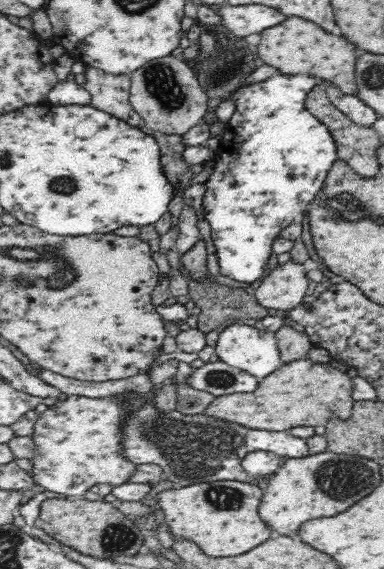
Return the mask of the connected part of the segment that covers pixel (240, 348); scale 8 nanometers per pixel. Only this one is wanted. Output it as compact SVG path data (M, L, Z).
M232 322L222 327L214 350L223 363L247 372L259 380L275 373L283 365L276 336L267 330L258 330L242 323Z

